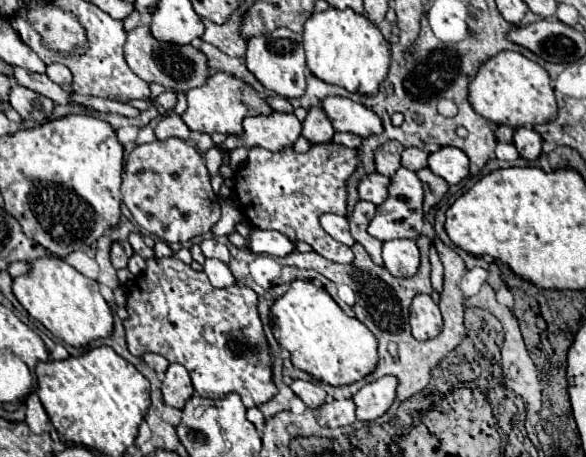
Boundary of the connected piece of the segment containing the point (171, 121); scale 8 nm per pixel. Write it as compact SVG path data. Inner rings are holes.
M179 115L165 117L165 119L155 127L155 137L157 137L157 139L167 139L167 137L181 137L181 139L187 139L189 133L191 133L189 127L181 121Z

